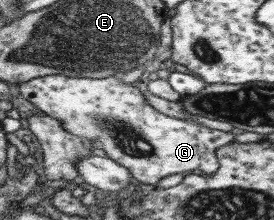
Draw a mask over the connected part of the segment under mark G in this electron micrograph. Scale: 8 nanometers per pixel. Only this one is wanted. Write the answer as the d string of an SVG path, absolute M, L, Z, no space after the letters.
M44 75L16 85L21 97L30 101L45 115L51 116L75 136L97 140L111 161L125 167L138 183L154 185L167 177L181 173L209 174L218 168L215 149L233 141L232 131L219 131L169 117L155 111L135 85L120 83L114 75L103 79Z

